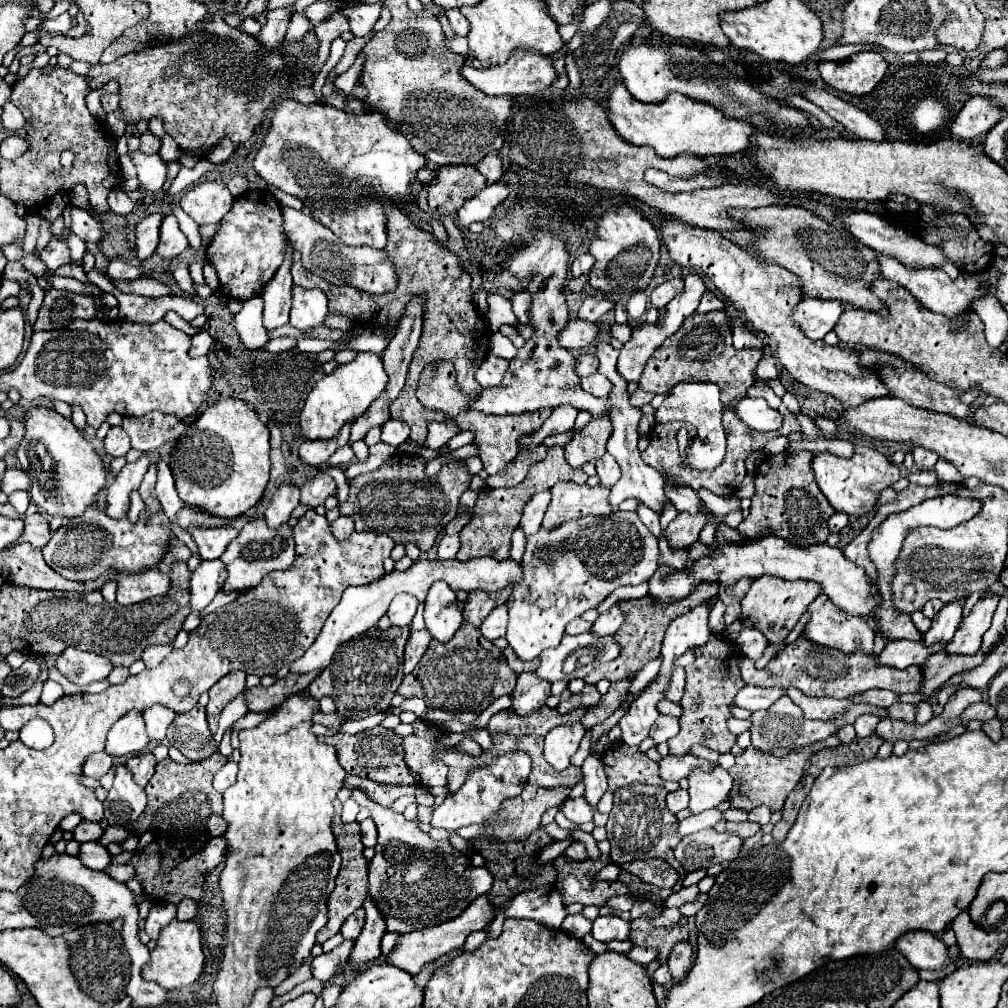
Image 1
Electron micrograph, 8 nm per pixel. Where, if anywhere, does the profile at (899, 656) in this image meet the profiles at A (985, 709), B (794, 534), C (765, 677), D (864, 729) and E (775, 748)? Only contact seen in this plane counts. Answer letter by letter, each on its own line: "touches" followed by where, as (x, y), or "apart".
A: apart
B: apart
C: touches (892, 666)
D: apart
E: apart

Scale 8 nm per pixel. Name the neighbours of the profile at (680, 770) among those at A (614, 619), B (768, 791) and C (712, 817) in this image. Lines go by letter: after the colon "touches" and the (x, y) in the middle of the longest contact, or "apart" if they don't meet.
A: apart
B: apart
C: apart

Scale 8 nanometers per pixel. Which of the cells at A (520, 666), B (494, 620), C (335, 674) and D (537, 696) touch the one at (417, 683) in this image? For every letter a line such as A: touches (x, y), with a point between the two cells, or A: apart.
A: touches (505, 658)
B: touches (484, 636)
C: touches (400, 684)
D: touches (515, 685)

